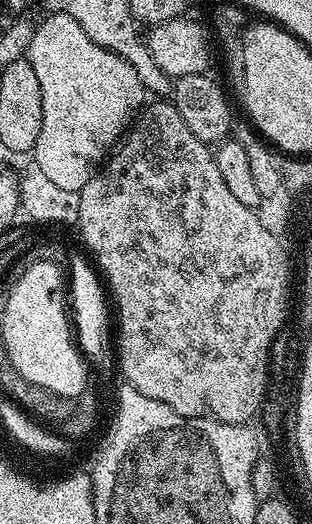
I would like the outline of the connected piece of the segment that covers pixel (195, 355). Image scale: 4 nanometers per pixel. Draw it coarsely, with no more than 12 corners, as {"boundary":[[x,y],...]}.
{"boundary":[[168,100],[79,191],[118,369],[266,401],[288,254]]}

